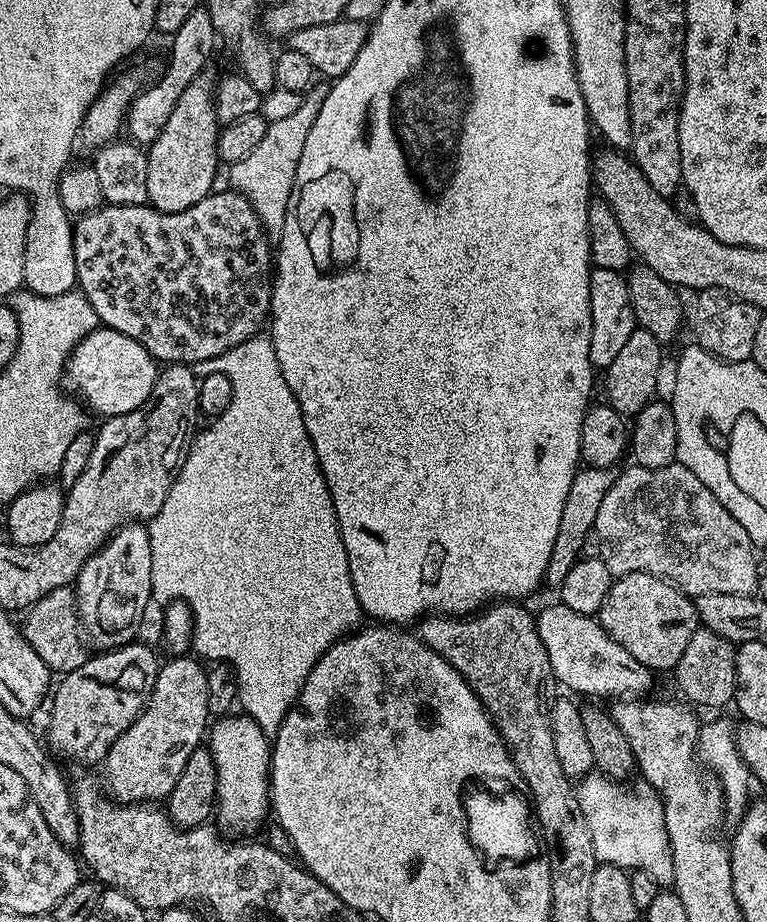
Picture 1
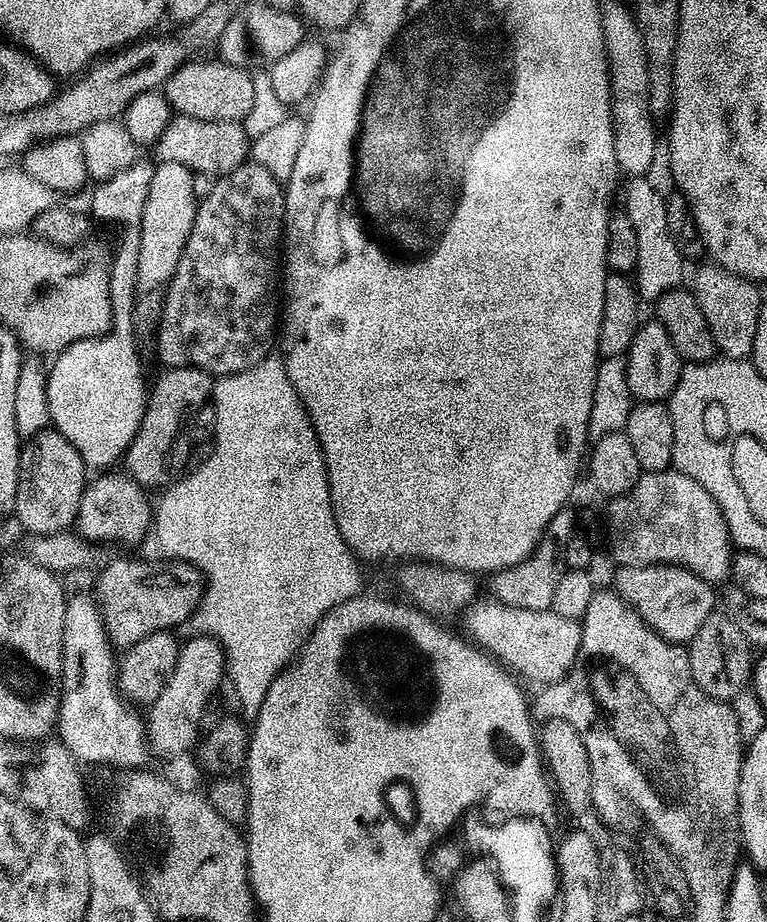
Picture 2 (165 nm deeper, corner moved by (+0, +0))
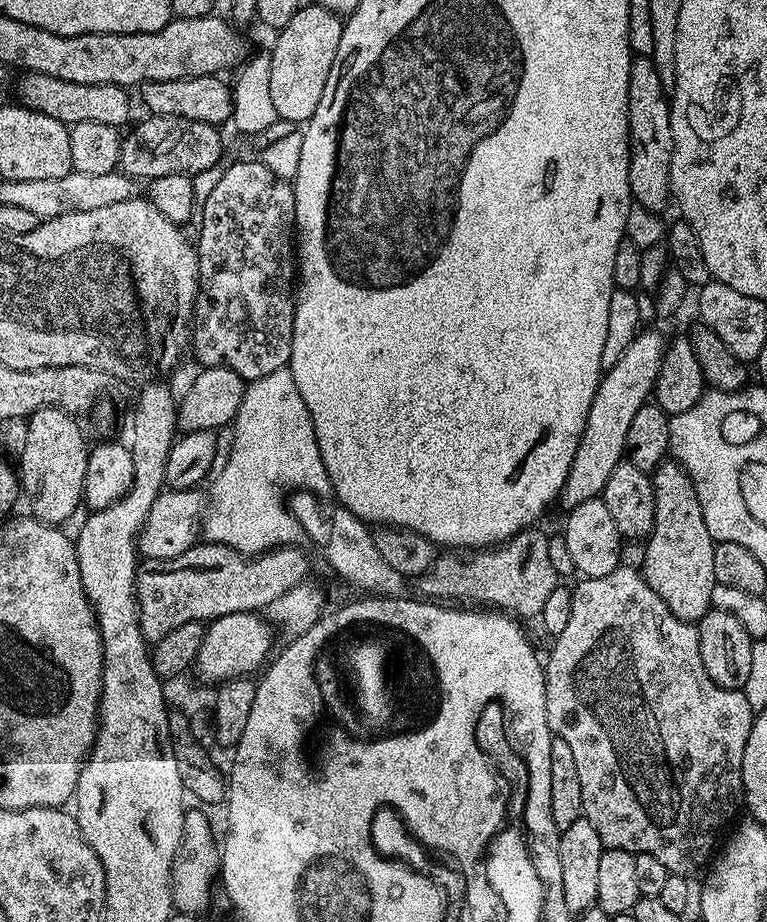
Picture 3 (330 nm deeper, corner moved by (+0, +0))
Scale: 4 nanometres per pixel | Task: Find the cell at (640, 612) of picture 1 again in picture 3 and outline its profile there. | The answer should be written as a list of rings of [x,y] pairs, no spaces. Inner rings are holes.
[[[666,458],[651,473],[651,477],[656,524],[643,545],[642,575],[650,590],[654,590],[654,594],[658,594],[666,606],[670,606],[675,616],[689,622],[698,622],[712,608],[711,591],[717,584],[714,578],[714,550],[717,541],[712,539],[710,530],[706,530],[694,482],[681,464]]]

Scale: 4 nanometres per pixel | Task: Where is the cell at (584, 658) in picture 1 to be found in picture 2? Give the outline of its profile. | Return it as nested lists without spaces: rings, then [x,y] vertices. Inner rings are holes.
[[[499,602],[480,603],[473,603],[463,617],[463,619],[465,618],[464,628],[468,631],[467,637],[471,643],[479,646],[495,659],[497,656],[501,660],[498,660],[499,663],[505,669],[511,670],[517,677],[525,676],[526,679],[533,680],[536,686],[547,686],[553,684],[555,680],[561,680],[574,666],[576,655],[580,649],[580,624],[577,621],[562,618],[562,614],[551,610],[522,610]]]

